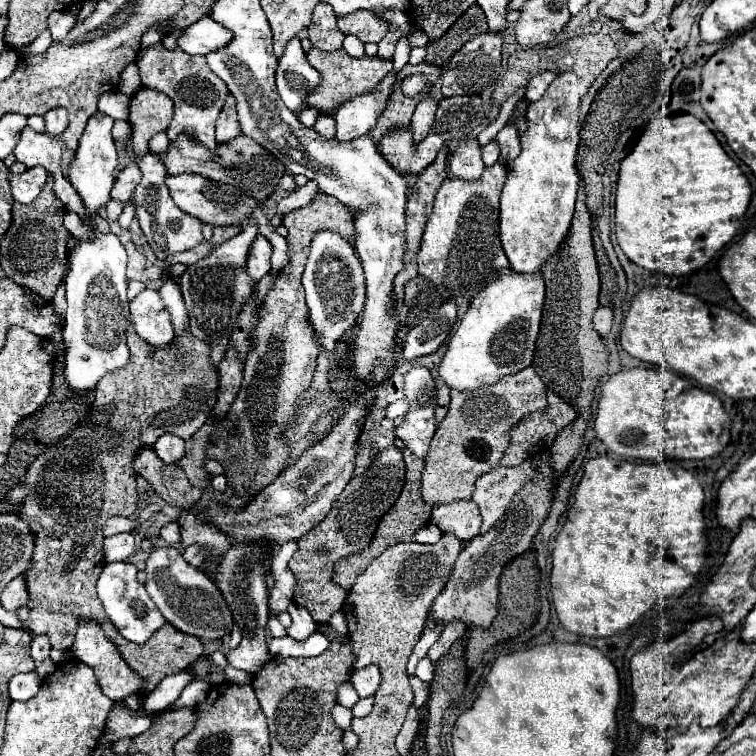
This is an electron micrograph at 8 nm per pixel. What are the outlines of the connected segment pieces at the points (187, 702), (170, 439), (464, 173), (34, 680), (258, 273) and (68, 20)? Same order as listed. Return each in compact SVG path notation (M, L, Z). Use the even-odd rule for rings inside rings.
M197 679L197 681L193 681L193 685L185 687L185 691L177 699L177 703L171 705L169 709L179 709L181 705L185 705L185 707L197 707L197 705L201 705L201 701L205 701L209 689L211 689L211 685L207 681Z
M165 433L163 437L157 439L153 449L155 449L157 457L163 463L171 465L171 463L177 463L179 459L183 459L183 455L185 455L185 441L181 437L173 437L171 433Z
M475 137L459 141L457 149L451 153L449 159L449 171L455 177L465 177L465 179L477 179L481 177L485 165L481 161L481 147Z
M35 671L19 673L19 675L13 675L9 681L9 697L13 701L29 701L31 697L37 695L39 687L41 687L41 679Z
M257 235L247 255L247 275L253 281L259 281L271 271L271 251L271 243L263 235Z
M53 11L47 19L49 31L53 35L53 41L63 41L63 37L69 33L71 25L75 25L75 17L67 11Z

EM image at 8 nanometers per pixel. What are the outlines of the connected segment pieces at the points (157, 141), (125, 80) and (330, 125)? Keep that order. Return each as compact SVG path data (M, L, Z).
M160 132L152 137L149 142L150 151L154 155L161 155L161 150L167 150L170 141L166 132Z
M131 63L131 65L125 67L123 73L121 73L119 91L125 93L125 95L135 95L139 87L141 87L141 79L139 79L139 73L137 73L137 65Z
M319 115L319 117L317 117L317 123L315 123L315 129L317 129L317 133L321 133L323 137L333 139L333 137L335 137L335 119L329 117L329 115Z

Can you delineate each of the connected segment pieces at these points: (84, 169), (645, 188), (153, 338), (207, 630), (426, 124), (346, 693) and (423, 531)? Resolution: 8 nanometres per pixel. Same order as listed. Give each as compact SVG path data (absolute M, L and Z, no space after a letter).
M99 111L95 115L91 115L83 135L79 137L75 157L69 163L67 179L79 193L87 217L95 217L99 213L99 209L109 203L109 193L111 193L111 187L115 181L113 171L117 167L117 151L115 151L115 143L111 137L111 127L113 127L113 119L109 115L99 113Z
M661 111L647 123L631 153L621 161L615 195L615 237L633 263L649 271L689 275L707 265L739 233L749 199L747 177L705 123L689 113L669 115Z
M153 289L141 291L131 301L131 319L137 333L151 345L167 345L175 337L169 311Z
M159 547L147 559L147 591L167 623L187 635L215 641L231 633L231 611L217 585L201 569L191 567L175 547Z
M425 95L425 97L421 99L421 103L417 103L415 113L413 113L413 119L411 119L411 129L413 129L415 141L421 141L421 139L429 133L433 121L435 121L437 105L439 105L439 103L437 103L431 95Z
M351 683L341 685L341 689L337 691L337 703L351 709L357 701L359 701L359 697L357 697L357 691L353 689L353 685L351 685Z
M427 523L423 525L417 533L415 533L415 541L417 543L437 543L441 539L441 529L437 529L435 523Z

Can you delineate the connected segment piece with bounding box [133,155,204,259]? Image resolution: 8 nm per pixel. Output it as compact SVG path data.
M143 155L139 161L139 171L143 175L137 189L135 189L135 195L133 195L133 201L137 203L137 219L141 223L141 229L149 241L149 245L153 247L157 259L165 259L167 255L173 255L177 251L185 251L185 249L191 249L201 241L204 240L203 223L187 213L181 213L177 209L177 205L173 205L173 199L169 197L167 189L165 189L165 179L168 175L164 165L161 165L161 161L157 161L157 157L153 155Z

